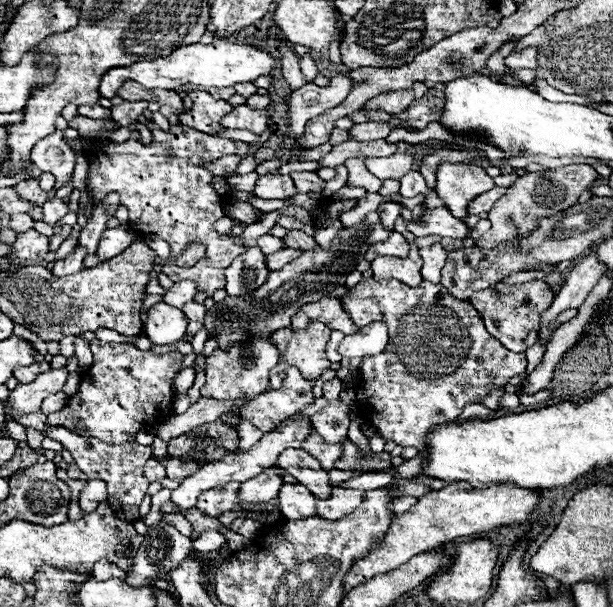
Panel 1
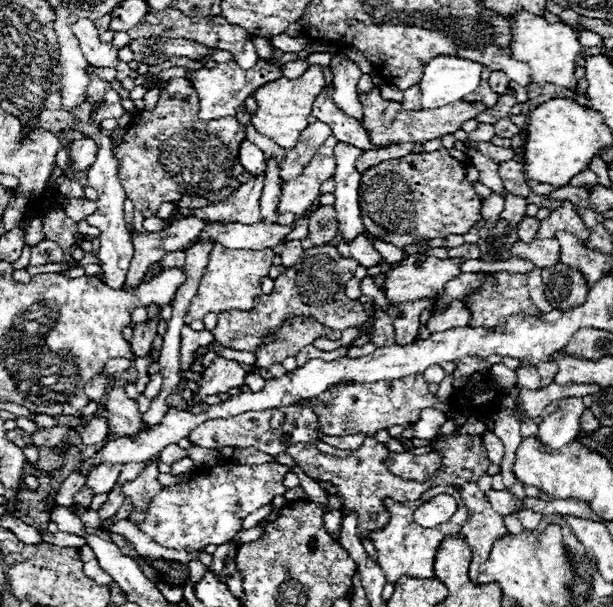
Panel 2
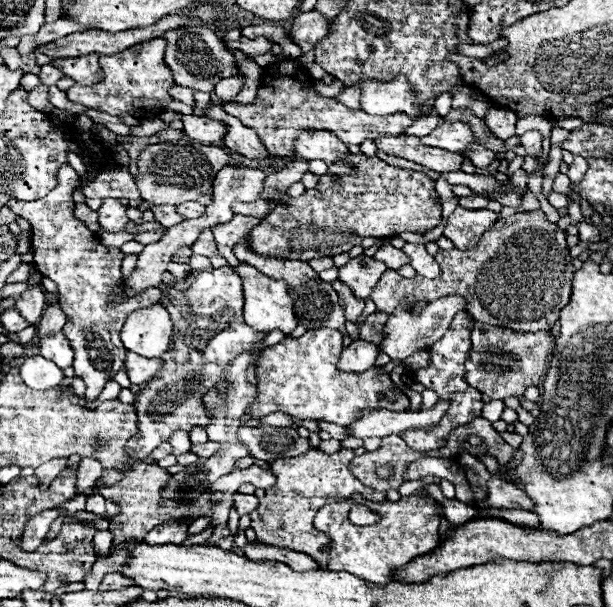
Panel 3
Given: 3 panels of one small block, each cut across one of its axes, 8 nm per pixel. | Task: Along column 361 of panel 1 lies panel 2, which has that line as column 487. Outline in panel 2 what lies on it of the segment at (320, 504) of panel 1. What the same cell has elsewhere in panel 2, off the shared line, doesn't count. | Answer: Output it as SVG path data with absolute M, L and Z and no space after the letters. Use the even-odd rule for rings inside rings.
M488 490L486 492L486 502L496 510L500 516L512 514L516 508L524 510L524 502L516 500L508 490Z

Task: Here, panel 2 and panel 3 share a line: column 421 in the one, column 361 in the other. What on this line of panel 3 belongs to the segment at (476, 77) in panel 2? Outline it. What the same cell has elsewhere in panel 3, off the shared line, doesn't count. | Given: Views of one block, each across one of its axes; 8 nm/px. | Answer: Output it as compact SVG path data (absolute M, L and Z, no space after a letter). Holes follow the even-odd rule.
M398 76L388 84L372 80L372 82L358 82L356 86L362 90L362 100L360 100L362 110L372 116L406 112L412 120L416 120L418 116L424 116L430 110L434 110L434 100L430 100L422 108L414 106L414 94L404 76Z

